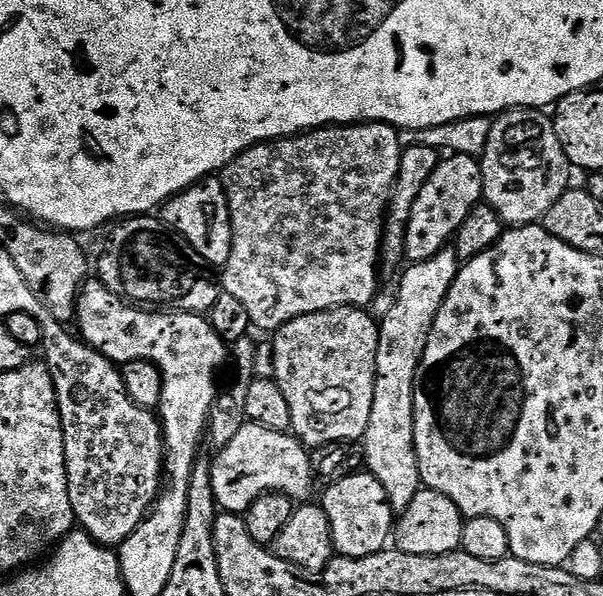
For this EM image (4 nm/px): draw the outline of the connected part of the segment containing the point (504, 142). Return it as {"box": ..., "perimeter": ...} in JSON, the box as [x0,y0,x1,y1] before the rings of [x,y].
{"box":[479,108,574,226],"perimeter":[[[510,108],[499,113],[492,120],[492,129],[486,138],[486,146],[479,161],[484,183],[484,200],[506,226],[540,224],[546,210],[550,210],[550,206],[554,206],[554,202],[558,202],[558,198],[562,198],[562,194],[573,183],[574,169],[566,158],[566,150],[562,150],[562,142],[558,142],[553,117],[535,108]]]}

